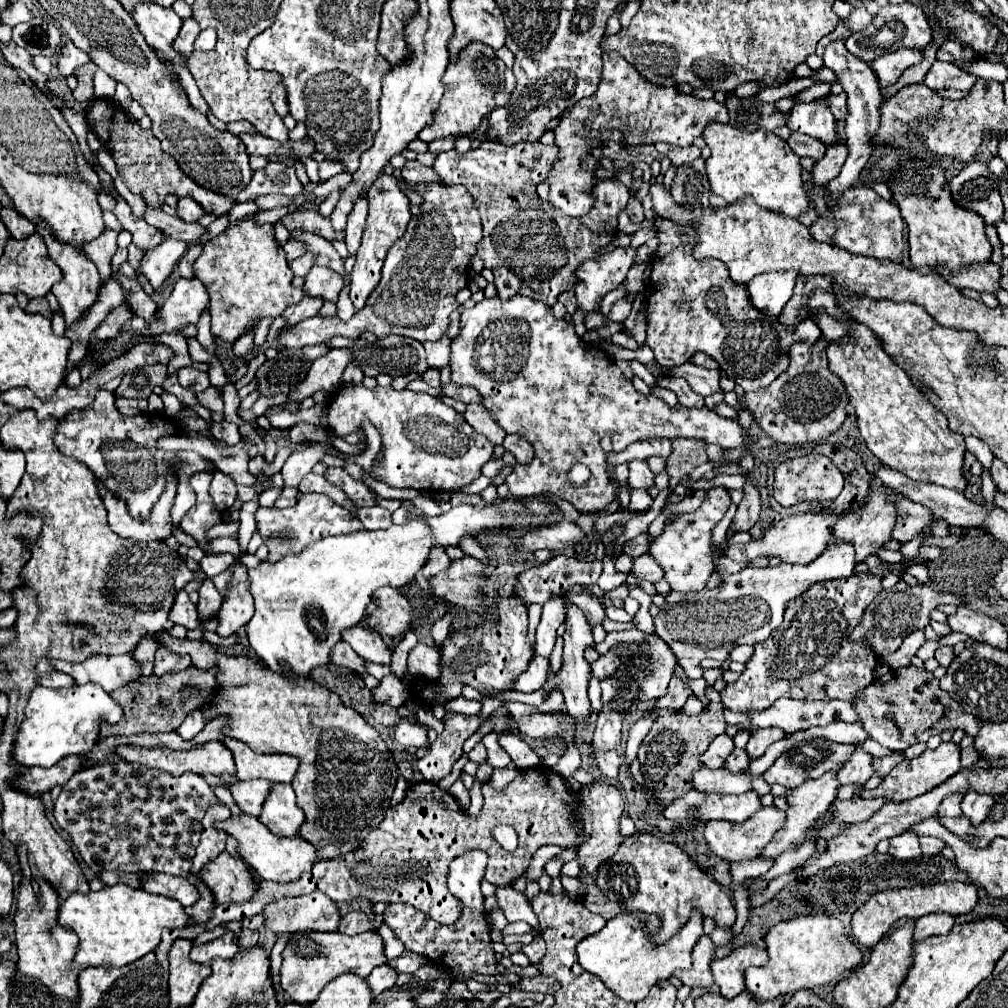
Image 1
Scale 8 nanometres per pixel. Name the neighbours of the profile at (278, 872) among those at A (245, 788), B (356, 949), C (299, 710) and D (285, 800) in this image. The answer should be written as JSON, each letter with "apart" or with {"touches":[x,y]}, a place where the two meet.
{"A":{"touches":[250,815]},"B":"apart","C":{"touches":[312,845]},"D":{"touches":[273,833]}}

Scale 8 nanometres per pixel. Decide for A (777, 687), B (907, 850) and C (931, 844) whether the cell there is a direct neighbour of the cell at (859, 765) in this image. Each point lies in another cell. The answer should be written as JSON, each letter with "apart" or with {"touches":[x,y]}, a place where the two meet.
{"A":"apart","B":"apart","C":"apart"}

